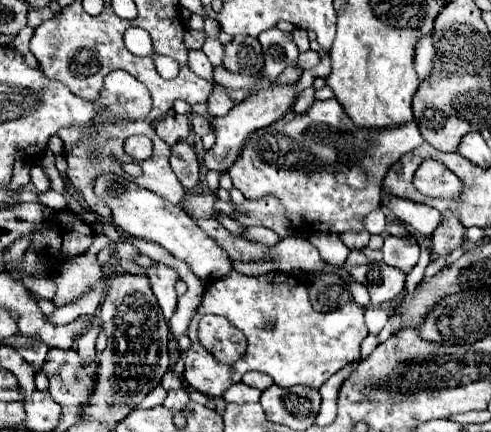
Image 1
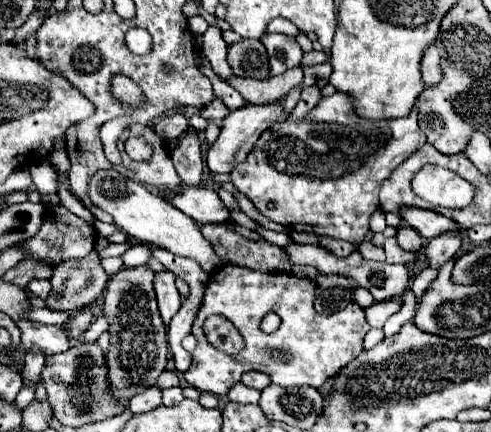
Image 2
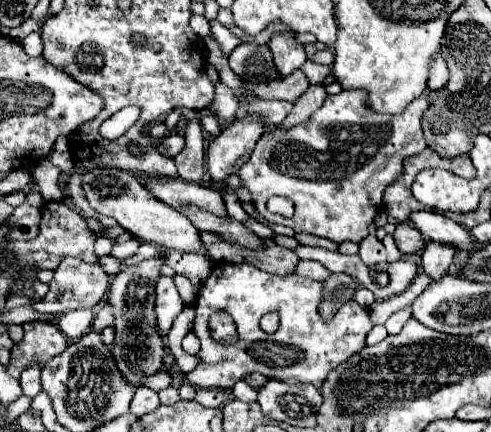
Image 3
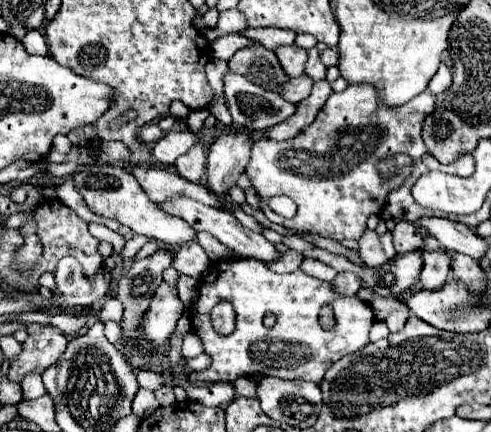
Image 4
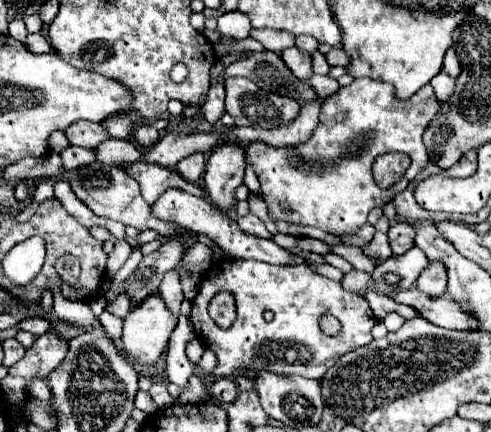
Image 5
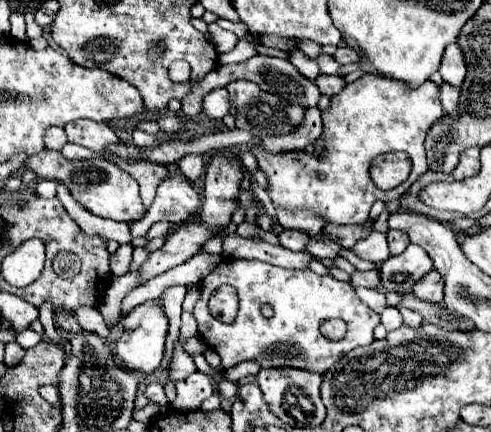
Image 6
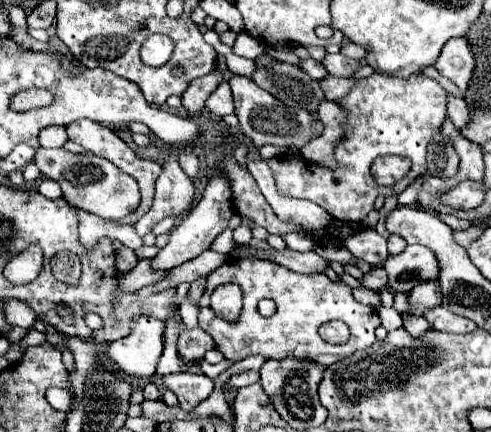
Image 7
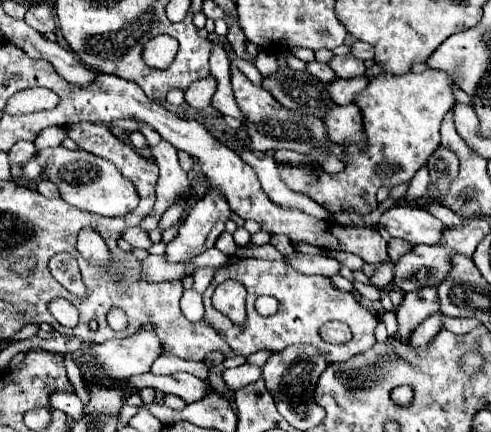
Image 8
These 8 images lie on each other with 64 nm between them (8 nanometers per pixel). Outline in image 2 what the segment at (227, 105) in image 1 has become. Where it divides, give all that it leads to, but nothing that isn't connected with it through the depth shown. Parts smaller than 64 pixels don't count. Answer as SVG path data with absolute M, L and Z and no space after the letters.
M214 98L212 104L208 104L202 112L200 112L206 120L222 120L224 116L228 116L228 108L224 106L224 102L220 98Z

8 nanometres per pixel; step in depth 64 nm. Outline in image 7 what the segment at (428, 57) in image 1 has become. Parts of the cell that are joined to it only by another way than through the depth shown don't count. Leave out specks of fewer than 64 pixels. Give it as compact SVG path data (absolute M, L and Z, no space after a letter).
M448 94L448 104L446 104L446 108L448 108L448 118L452 120L452 124L454 124L458 130L468 124L470 112L468 112L468 108L466 108L466 102L464 102L460 96Z

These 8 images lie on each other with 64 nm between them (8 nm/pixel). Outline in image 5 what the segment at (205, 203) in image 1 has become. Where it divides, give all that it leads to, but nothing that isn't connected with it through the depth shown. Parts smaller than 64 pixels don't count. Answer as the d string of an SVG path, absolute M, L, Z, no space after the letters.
M134 162L130 166L126 166L126 172L138 180L140 184L140 190L142 190L142 196L146 200L150 200L150 204L154 204L162 192L166 192L168 188L180 188L180 190L188 190L192 192L194 196L200 196L204 198L206 192L192 184L192 182L186 182L178 172L174 170L168 170L164 166L158 166L158 164L150 164L150 162Z

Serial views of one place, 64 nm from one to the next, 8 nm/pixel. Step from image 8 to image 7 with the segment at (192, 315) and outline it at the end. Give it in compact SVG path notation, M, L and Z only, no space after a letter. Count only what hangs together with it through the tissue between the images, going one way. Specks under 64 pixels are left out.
M184 298L184 302L180 304L180 316L186 328L196 328L198 326L198 306L192 304L188 298Z

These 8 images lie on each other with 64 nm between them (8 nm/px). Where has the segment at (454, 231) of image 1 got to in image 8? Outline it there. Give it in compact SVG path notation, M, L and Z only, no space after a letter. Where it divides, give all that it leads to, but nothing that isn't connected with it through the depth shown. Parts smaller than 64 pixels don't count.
M420 288L418 292L408 292L404 296L402 306L396 310L398 316L398 336L400 340L408 340L410 332L428 316L436 314L440 310L438 300L438 288Z

